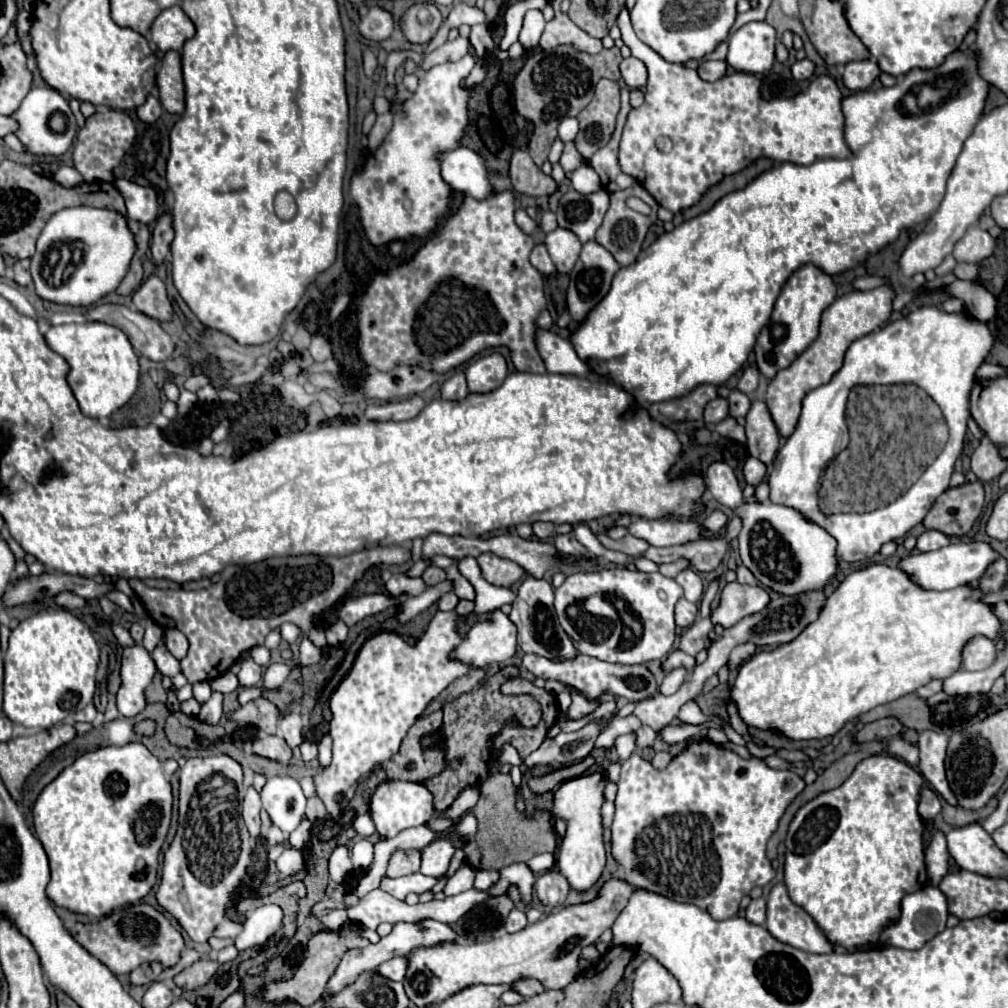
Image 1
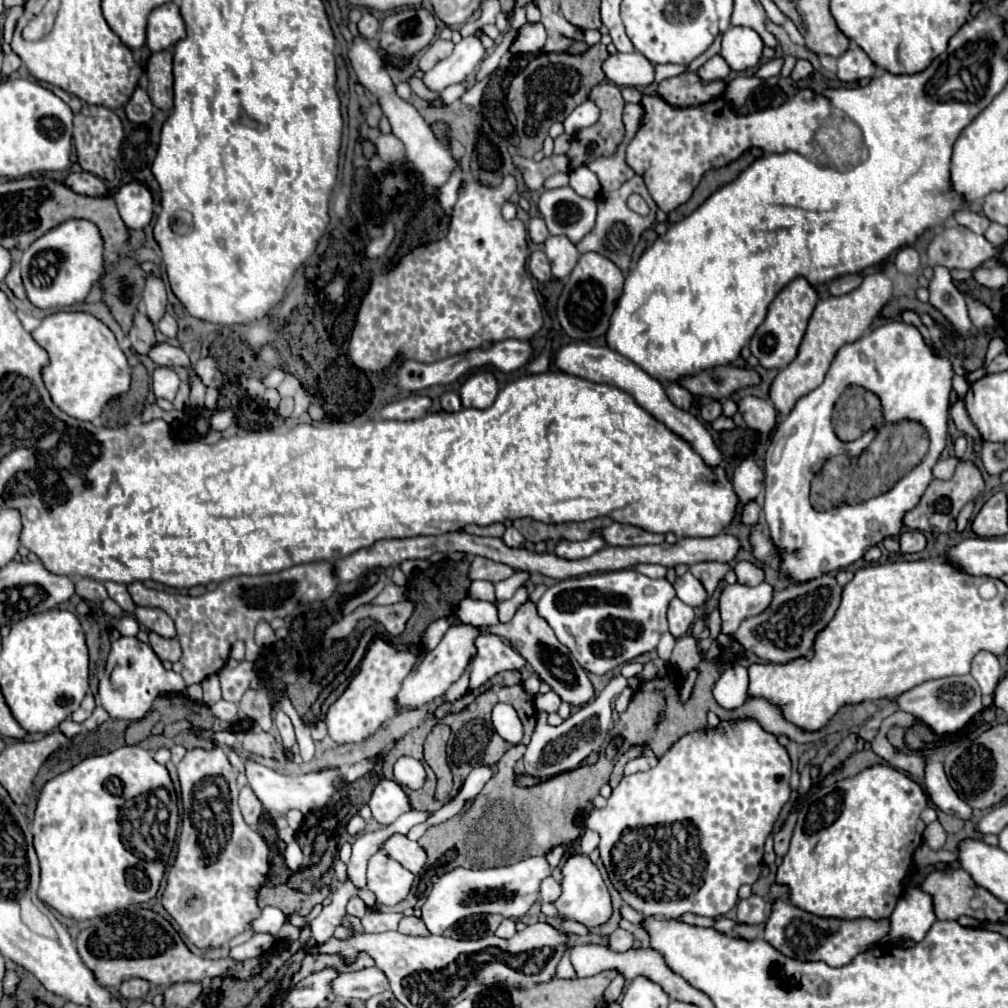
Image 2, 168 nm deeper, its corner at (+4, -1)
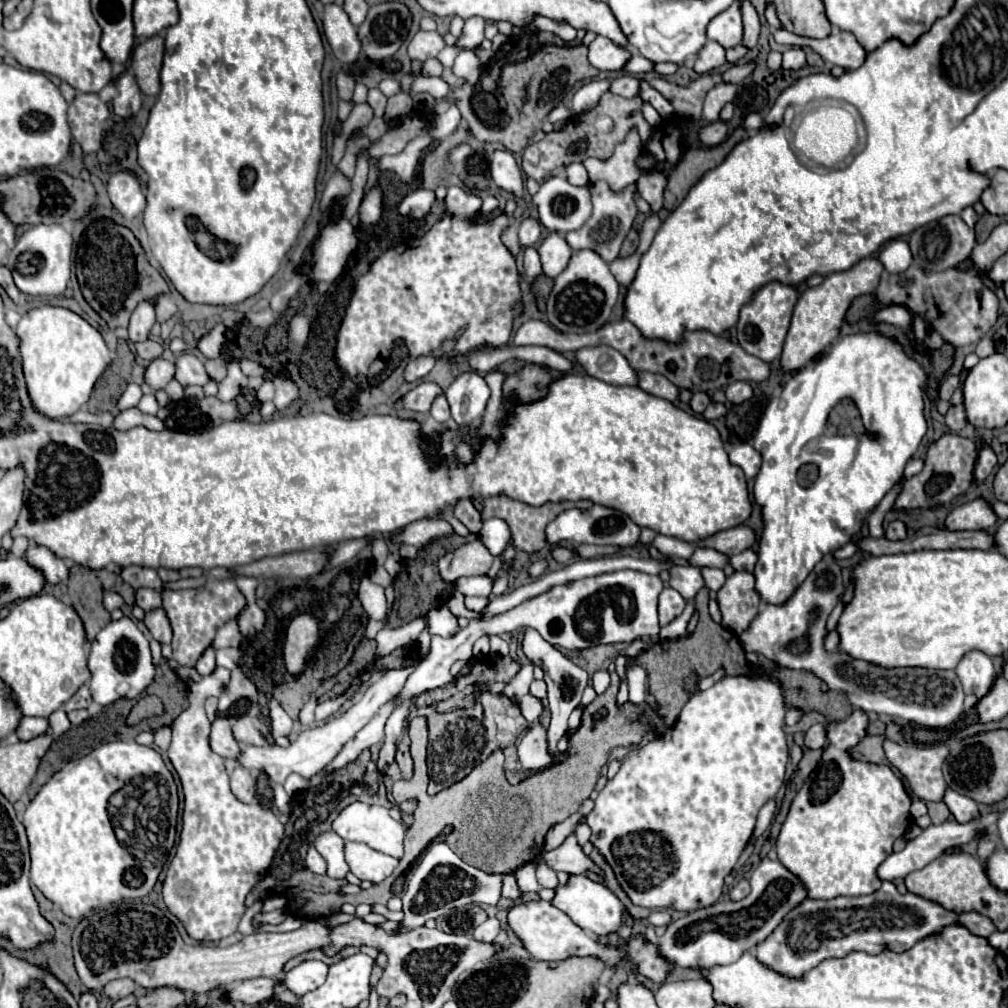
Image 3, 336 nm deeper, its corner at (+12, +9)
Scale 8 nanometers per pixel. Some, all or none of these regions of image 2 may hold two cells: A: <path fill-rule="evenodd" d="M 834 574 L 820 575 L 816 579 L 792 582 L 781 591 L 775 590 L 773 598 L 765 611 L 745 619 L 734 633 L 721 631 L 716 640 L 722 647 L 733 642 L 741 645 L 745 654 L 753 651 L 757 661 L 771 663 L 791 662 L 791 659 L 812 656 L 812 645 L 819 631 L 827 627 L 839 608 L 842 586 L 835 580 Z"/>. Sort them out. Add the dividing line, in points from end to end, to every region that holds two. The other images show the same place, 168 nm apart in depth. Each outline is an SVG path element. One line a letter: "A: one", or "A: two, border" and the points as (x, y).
A: one

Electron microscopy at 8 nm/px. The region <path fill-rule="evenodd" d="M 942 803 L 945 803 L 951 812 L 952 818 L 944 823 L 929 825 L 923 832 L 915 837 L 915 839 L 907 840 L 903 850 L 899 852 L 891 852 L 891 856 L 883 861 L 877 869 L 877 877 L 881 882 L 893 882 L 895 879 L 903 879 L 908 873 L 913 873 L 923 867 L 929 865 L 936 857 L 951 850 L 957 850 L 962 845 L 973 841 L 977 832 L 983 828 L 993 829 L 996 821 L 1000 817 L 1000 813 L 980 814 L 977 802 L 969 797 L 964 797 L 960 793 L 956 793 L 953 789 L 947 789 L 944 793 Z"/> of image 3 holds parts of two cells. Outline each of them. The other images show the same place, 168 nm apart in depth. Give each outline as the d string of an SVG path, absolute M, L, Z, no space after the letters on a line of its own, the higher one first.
M948 788L946 790L942 803L947 805L952 818L954 818L954 821L958 821L958 823L963 824L980 818L978 803L969 797L956 793L953 789Z
M990 812L987 815L980 814L980 818L976 818L976 821L963 824L954 821L954 818L950 818L950 820L944 821L944 823L929 825L926 829L923 829L923 832L915 837L915 839L907 840L903 850L891 852L891 856L887 857L887 860L883 861L876 871L878 879L881 882L893 882L895 879L907 877L908 873L923 869L923 867L929 865L929 863L934 861L939 855L951 850L957 850L962 845L969 843L969 841L973 841L976 833L981 829L993 829L999 817L1000 813Z

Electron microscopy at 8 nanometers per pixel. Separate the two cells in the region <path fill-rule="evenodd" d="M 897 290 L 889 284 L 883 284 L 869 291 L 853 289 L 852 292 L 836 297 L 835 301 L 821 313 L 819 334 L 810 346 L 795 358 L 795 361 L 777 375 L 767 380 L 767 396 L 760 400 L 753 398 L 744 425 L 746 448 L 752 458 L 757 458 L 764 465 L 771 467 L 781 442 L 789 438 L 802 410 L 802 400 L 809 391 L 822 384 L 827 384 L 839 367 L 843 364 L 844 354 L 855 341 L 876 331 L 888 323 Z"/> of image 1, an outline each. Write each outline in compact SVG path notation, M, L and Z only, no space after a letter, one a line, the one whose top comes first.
M883 284L869 291L853 289L852 292L836 297L835 301L821 313L819 323L819 334L810 346L795 358L795 361L777 375L767 380L767 396L764 395L764 402L769 407L771 417L779 429L782 439L789 438L802 410L802 400L809 391L814 390L822 384L827 384L839 367L843 364L844 354L855 341L867 334L876 331L888 323L897 290L889 284Z
M756 397L753 398L745 420L747 421L744 425L745 444L748 454L750 457L763 462L764 465L771 467L783 439L779 435L779 429L775 425L763 397L760 397L760 400L756 400Z

